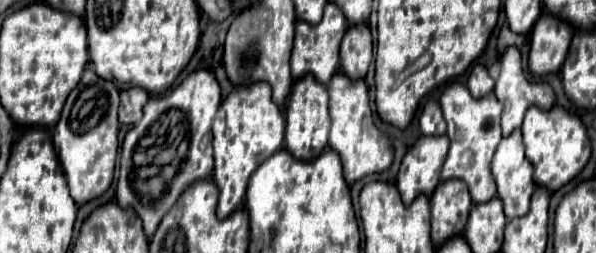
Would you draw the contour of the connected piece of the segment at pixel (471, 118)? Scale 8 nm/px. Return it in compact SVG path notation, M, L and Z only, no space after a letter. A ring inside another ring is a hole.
M455 83L449 89L445 89L445 93L441 95L441 109L443 109L445 121L447 121L447 137L451 141L449 155L445 159L441 177L443 177L443 181L445 179L463 179L469 185L473 203L475 205L487 203L489 199L493 199L497 195L495 179L491 175L491 159L501 141L501 125L499 125L501 103L497 101L497 97L493 93L485 95L485 99L473 99L465 85ZM457 129L465 131L465 139L461 139L461 141L455 139Z

